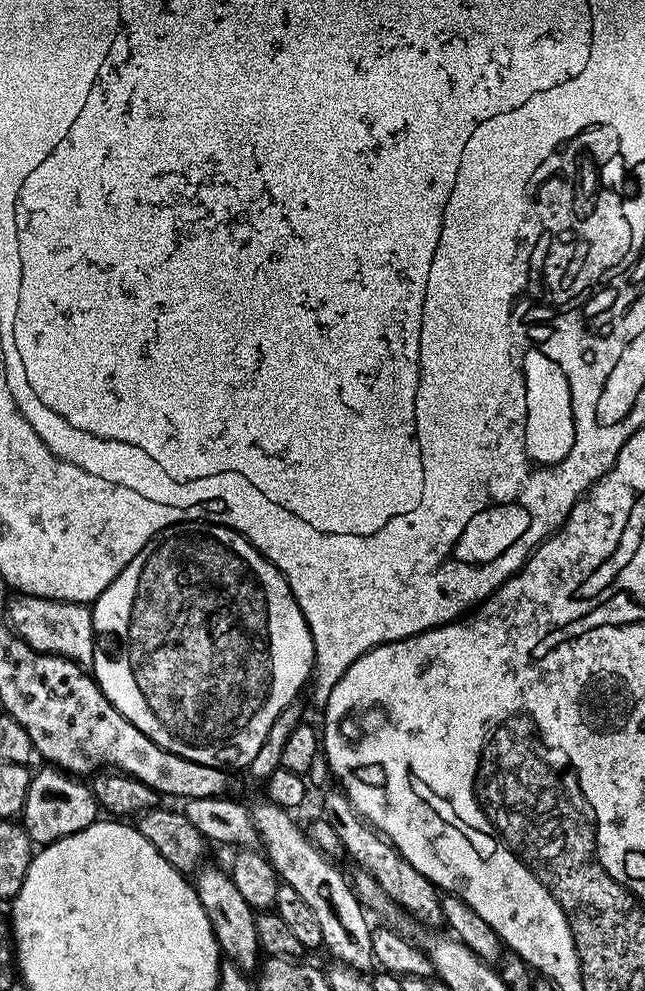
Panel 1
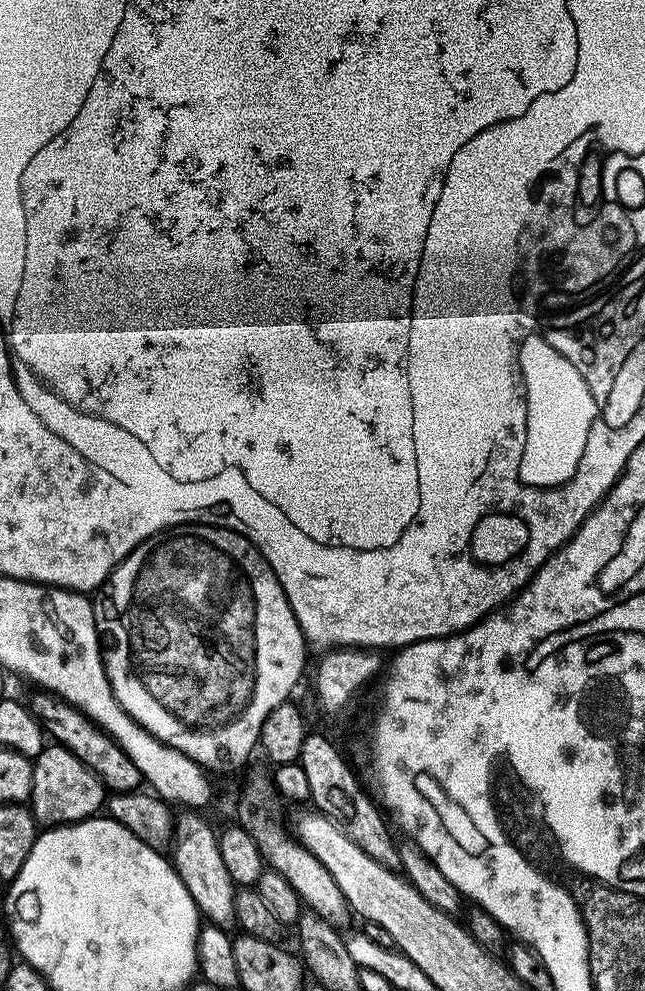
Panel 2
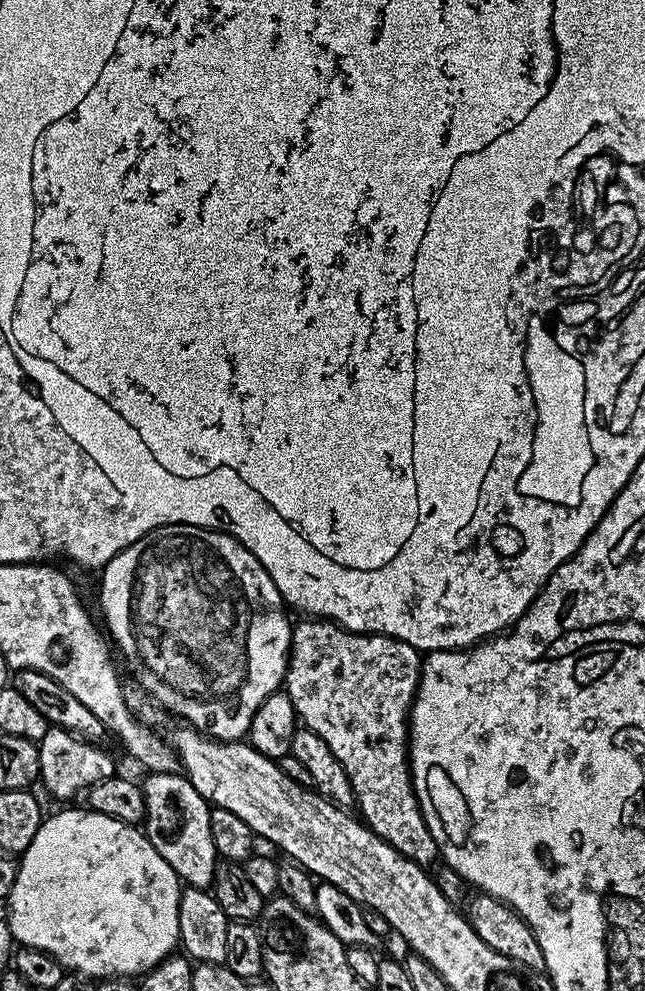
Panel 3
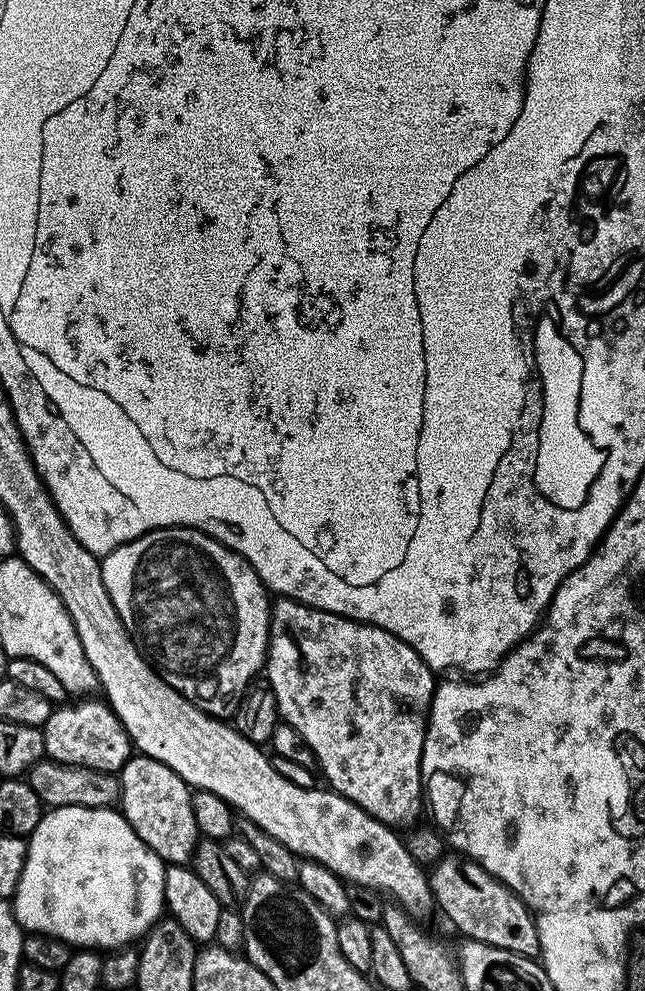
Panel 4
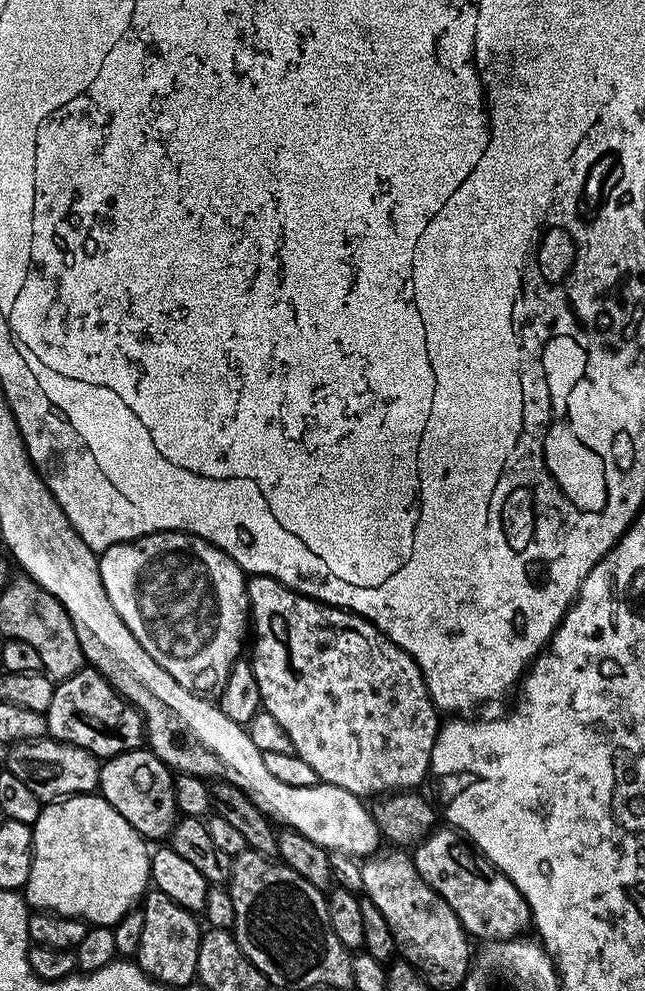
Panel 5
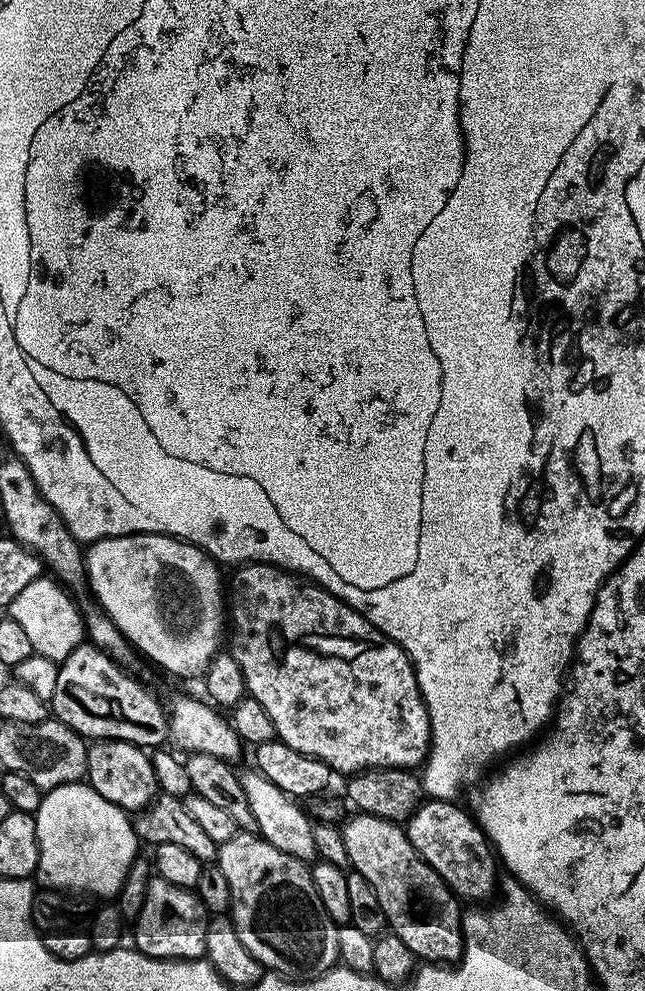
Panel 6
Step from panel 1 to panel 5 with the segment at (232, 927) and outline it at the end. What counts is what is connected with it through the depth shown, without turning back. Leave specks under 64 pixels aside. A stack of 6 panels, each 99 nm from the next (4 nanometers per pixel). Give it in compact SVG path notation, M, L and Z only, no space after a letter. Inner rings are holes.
M143 747L107 757L100 765L99 795L110 802L110 806L114 806L114 810L118 810L118 814L122 814L122 818L126 818L126 822L130 822L130 826L134 826L134 830L148 842L172 835L178 819L175 785L173 769Z

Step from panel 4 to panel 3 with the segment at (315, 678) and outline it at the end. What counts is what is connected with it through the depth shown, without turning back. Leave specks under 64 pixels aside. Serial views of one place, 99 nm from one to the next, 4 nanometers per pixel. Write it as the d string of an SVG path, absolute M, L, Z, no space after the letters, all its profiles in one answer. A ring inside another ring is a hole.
M304 618L299 625L298 623L292 630L292 648L288 651L288 672L284 676L283 687L288 693L290 702L294 702L294 710L298 717L299 723L305 728L309 728L326 746L330 746L330 751L334 758L346 770L346 778L350 778L350 786L354 797L355 807L360 807L359 815L363 823L367 824L368 829L382 842L389 844L398 854L402 854L410 862L421 866L432 866L437 863L438 849L430 830L426 826L426 820L420 810L420 803L416 800L416 792L412 788L412 770L408 762L408 717L413 700L416 699L416 687L420 681L420 665L422 663L421 653L417 652L414 646L406 642L396 640L393 636L378 636L366 632L349 632L348 629L332 623L331 620L323 618Z

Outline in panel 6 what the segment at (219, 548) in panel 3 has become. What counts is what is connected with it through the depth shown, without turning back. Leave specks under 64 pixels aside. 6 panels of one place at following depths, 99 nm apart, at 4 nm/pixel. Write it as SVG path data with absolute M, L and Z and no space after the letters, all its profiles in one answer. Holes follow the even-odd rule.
M137 534L134 536L111 536L105 540L89 543L86 548L86 584L92 587L96 595L99 607L118 626L118 630L128 639L137 653L149 656L160 668L165 668L172 676L196 676L203 677L204 671L210 666L210 662L221 651L222 641L226 636L226 584L220 581L220 572L217 561L208 555L207 551L196 547L194 544L183 540L177 540L175 536L163 534Z

